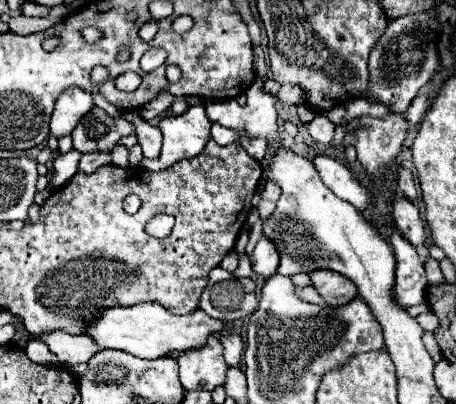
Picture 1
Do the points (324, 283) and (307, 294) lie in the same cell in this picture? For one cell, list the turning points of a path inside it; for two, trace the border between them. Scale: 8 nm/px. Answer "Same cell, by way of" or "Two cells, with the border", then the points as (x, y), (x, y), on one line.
Two cells, with the border (312, 285), (315, 287), (315, 290), (319, 292), (321, 298), (325, 300), (327, 305)

